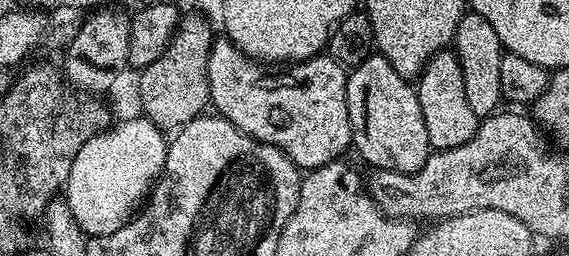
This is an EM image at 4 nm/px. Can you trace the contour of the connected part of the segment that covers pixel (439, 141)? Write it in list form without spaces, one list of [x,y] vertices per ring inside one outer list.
[[[444,49],[431,56],[423,74],[417,80],[421,101],[421,117],[425,117],[425,129],[429,133],[432,148],[444,151],[457,145],[465,145],[477,133],[480,116],[473,113],[465,98],[465,77],[461,77],[461,61],[454,50]]]

